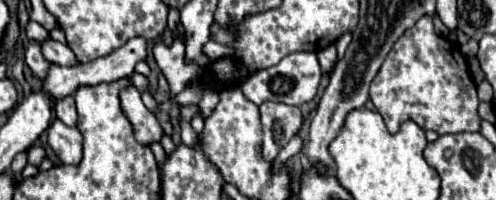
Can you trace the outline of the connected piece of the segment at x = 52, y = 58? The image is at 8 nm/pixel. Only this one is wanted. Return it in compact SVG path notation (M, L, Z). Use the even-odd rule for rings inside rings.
M53 39L43 43L43 57L53 65L63 65L63 67L71 67L77 63L75 53L67 45Z

